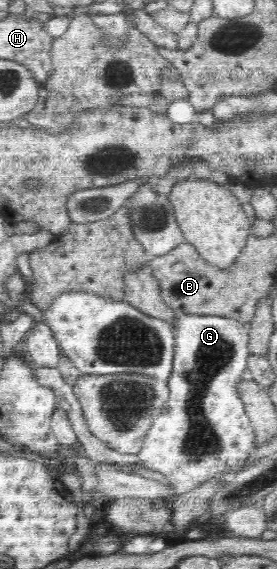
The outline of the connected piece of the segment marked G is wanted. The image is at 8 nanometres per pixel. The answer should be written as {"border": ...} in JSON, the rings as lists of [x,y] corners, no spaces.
{"border":[[[185,313],[185,315],[176,315],[175,317],[175,347],[173,357],[173,369],[171,371],[171,377],[168,379],[168,387],[171,395],[167,399],[167,405],[164,405],[164,409],[157,416],[156,420],[153,420],[153,426],[149,429],[149,432],[144,437],[143,445],[141,449],[136,453],[140,463],[151,471],[158,471],[163,473],[167,477],[167,483],[175,488],[175,494],[184,494],[192,489],[195,489],[200,483],[207,481],[207,479],[219,476],[221,481],[225,474],[235,475],[241,470],[244,470],[245,462],[248,461],[248,453],[255,447],[256,436],[254,427],[252,426],[250,416],[246,413],[244,403],[238,394],[238,383],[245,379],[245,373],[247,369],[247,358],[249,357],[249,338],[247,337],[247,326],[244,323],[229,319],[227,317],[221,317],[219,315],[191,315]]]}

